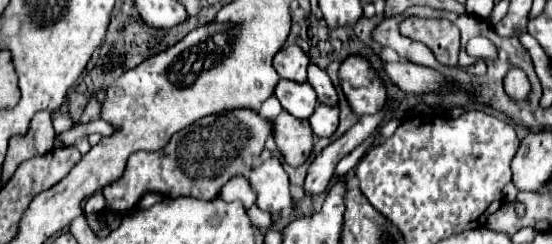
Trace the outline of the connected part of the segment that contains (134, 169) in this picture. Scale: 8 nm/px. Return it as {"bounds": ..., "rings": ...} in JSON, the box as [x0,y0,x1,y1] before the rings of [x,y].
{"bounds":[102,112,272,216],"rings":[[[222,112],[216,116],[216,128],[214,116],[206,116],[206,120],[198,120],[194,128],[190,126],[174,134],[164,150],[132,154],[124,176],[102,190],[108,200],[108,208],[124,216],[146,192],[156,192],[166,198],[194,196],[198,200],[214,200],[220,194],[220,188],[234,174],[242,174],[246,168],[252,168],[254,156],[260,156],[264,142],[270,136],[272,124],[262,120],[256,112]]]}

